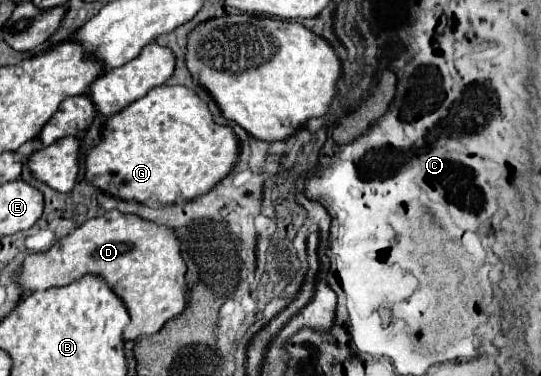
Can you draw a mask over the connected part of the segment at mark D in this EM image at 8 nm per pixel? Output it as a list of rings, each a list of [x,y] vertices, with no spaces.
[[[117,210],[87,220],[75,232],[55,242],[47,252],[29,254],[17,282],[23,286],[23,294],[29,294],[65,286],[87,272],[101,274],[125,302],[131,316],[131,324],[123,334],[125,340],[157,334],[171,318],[183,314],[187,306],[187,266],[175,230]]]

